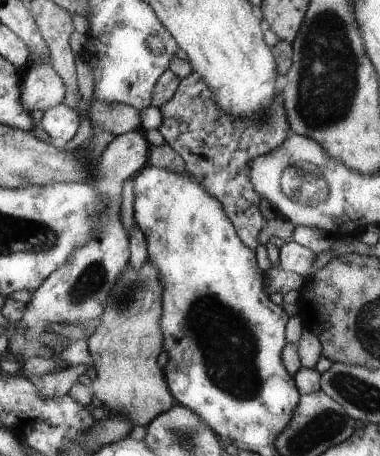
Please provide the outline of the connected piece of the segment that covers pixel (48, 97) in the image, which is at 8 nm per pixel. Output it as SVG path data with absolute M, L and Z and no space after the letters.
M34 62L24 71L20 102L28 112L46 111L64 100L66 87L51 62Z

